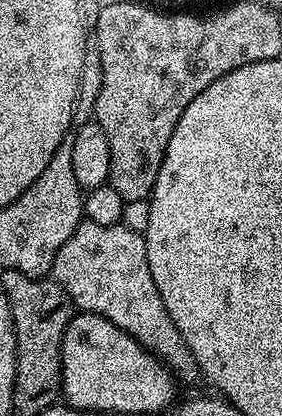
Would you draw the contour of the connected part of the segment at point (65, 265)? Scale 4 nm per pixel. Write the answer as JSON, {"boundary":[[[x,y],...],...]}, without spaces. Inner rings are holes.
{"boundary":[[[84,219],[79,222],[77,231],[73,231],[69,239],[65,239],[61,251],[57,251],[57,259],[53,259],[50,276],[67,292],[67,298],[71,300],[76,310],[96,313],[109,319],[109,323],[121,327],[121,331],[128,333],[142,349],[152,353],[180,382],[191,381],[197,377],[199,373],[197,359],[193,351],[189,351],[185,339],[181,339],[181,331],[177,331],[173,319],[169,319],[169,311],[165,311],[165,303],[161,303],[161,291],[157,291],[153,275],[149,275],[149,255],[144,234],[133,231],[122,223],[102,225]]]}

